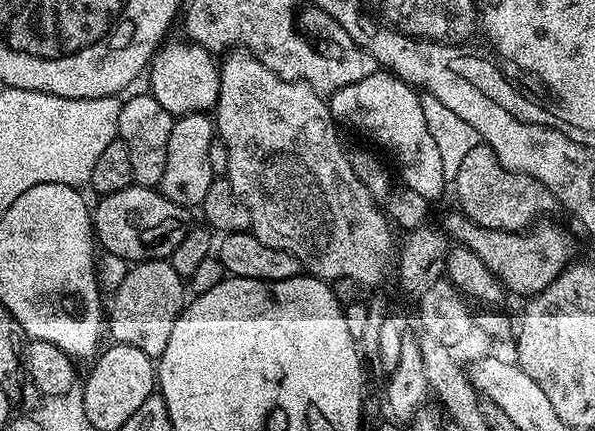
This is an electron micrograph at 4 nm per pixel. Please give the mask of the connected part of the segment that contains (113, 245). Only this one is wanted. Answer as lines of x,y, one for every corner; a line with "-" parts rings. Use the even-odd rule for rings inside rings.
135,184
120,192
101,195
97,201
98,207
95,205
92,210
97,245
123,258
126,264
169,259
176,244
192,229
191,211
180,204
172,204
158,188

